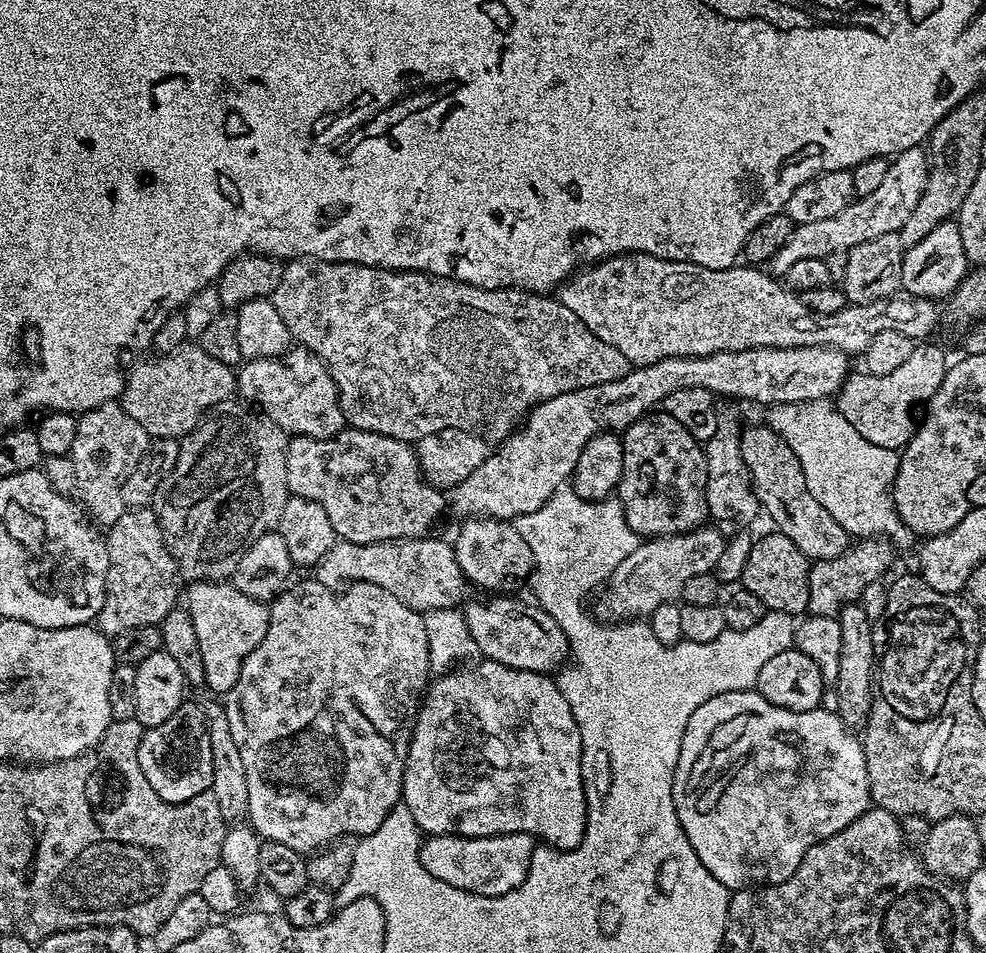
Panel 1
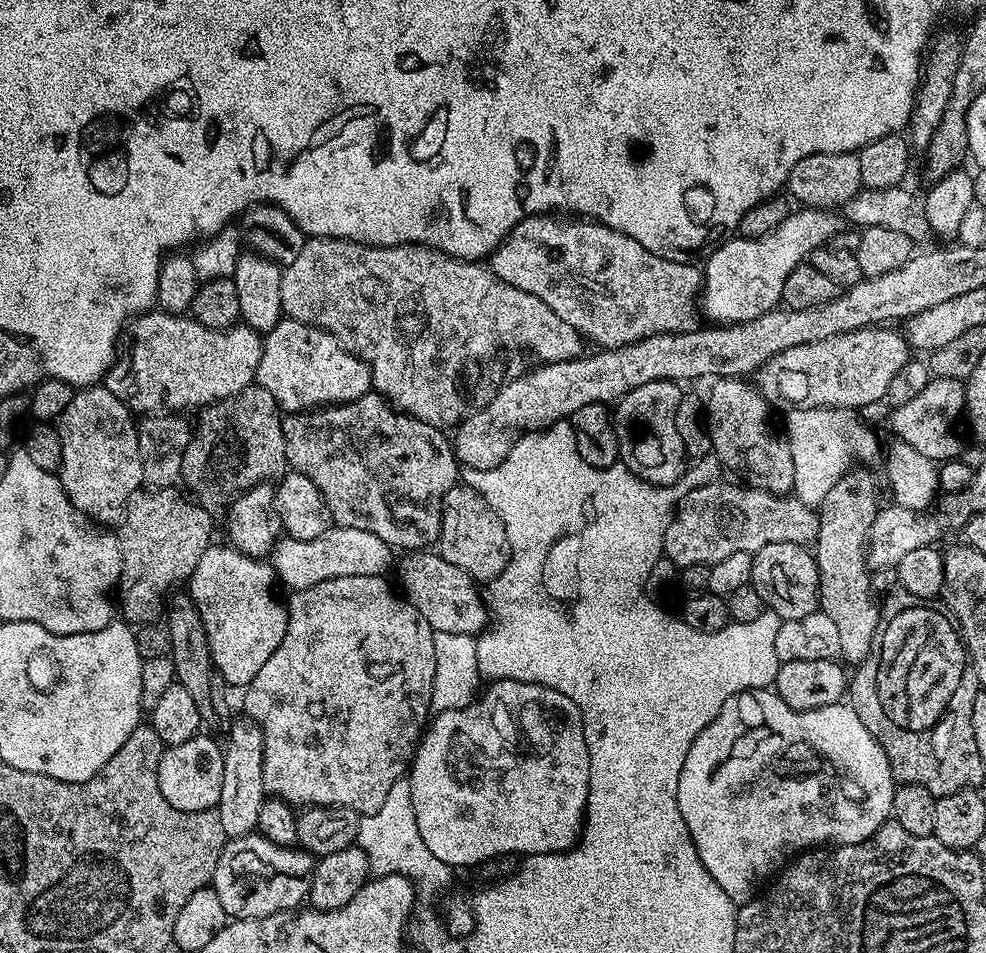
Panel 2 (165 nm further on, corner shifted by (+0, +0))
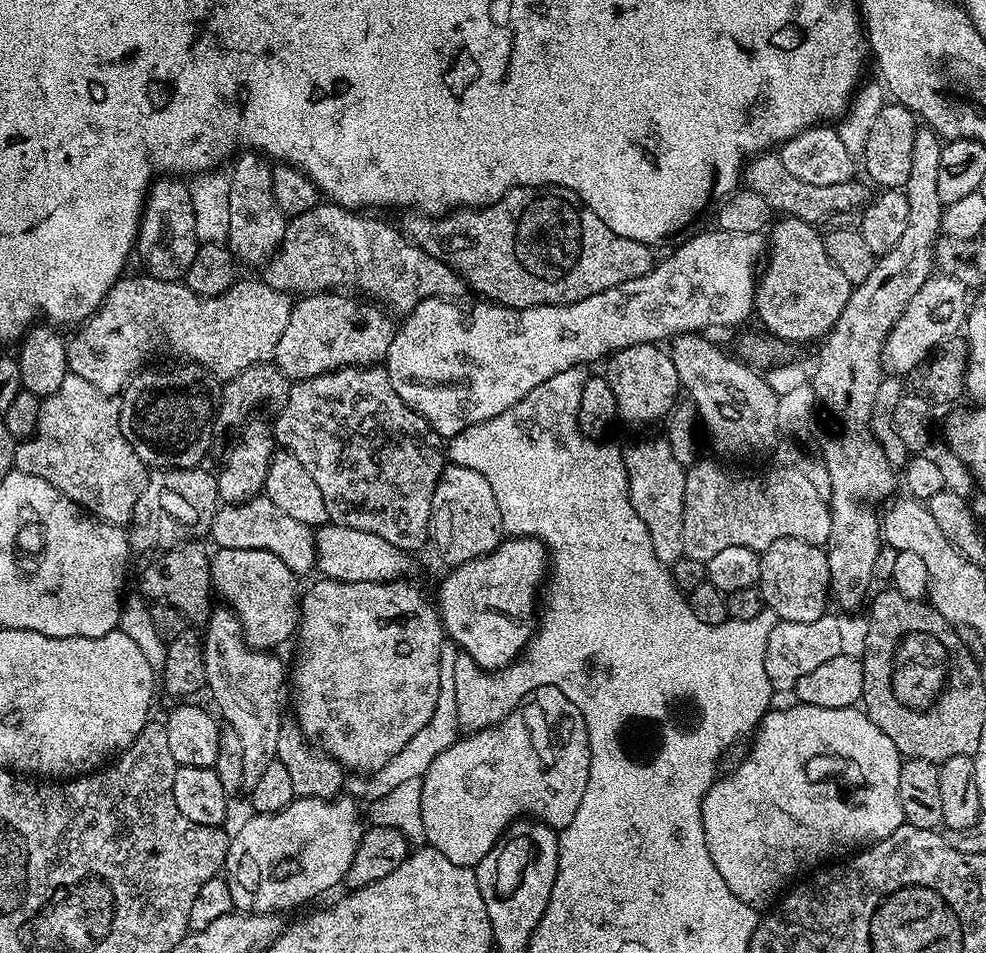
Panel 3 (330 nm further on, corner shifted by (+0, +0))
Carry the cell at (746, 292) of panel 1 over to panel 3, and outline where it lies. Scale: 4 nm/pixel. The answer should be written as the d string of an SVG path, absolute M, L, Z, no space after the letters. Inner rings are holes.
M555 186L547 190L542 188L512 188L501 200L487 204L485 208L461 208L435 218L427 214L416 214L413 217L413 220L408 220L405 224L402 224L402 228L419 248L426 250L426 254L446 262L446 266L453 268L469 289L473 288L474 291L481 292L484 295L481 297L503 304L506 308L529 308L539 304L573 304L582 298L590 298L590 294L610 290L610 286L630 282L630 278L645 276L654 267L653 249L649 245L634 242L634 238L622 238L622 234L614 234L614 230L610 230L610 226L606 226L606 222L602 222L602 218L598 218L598 214L594 214L594 210L587 208L573 192Z

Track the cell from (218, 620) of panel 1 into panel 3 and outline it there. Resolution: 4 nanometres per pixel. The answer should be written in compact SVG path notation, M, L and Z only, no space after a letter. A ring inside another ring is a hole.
M216 548L211 553L212 557L212 587L215 595L220 596L225 605L236 613L240 624L244 628L244 635L249 644L261 650L276 650L279 644L284 644L288 639L293 639L298 628L300 618L301 593L296 592L298 577L295 572L274 554L266 550L230 550L229 548Z

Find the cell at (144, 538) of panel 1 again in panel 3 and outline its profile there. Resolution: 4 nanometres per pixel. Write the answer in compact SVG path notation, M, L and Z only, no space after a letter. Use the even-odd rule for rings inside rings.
M204 466L165 468L149 475L148 484L134 506L127 529L128 543L133 553L159 554L180 544L199 541L211 533L212 520L216 517L221 498L215 475L206 469Z

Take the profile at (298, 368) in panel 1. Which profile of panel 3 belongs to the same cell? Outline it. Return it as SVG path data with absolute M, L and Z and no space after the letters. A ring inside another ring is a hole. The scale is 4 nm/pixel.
M340 290L301 295L292 305L290 322L286 322L282 338L278 338L274 363L292 382L309 380L340 368L383 365L396 333L393 317L383 312L375 303Z

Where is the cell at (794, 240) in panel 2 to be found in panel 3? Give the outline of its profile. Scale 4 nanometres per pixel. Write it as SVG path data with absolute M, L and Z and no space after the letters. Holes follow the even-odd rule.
M719 230L711 231L700 232L697 236L690 237L685 244L678 245L661 264L659 261L652 271L645 274L645 276L630 278L630 282L610 286L610 290L590 294L590 298L582 298L573 304L539 304L529 308L506 308L503 304L495 302L480 302L484 304L476 304L473 308L459 308L456 305L457 301L452 298L442 296L426 298L422 302L418 302L418 306L414 306L414 310L403 317L404 325L399 325L396 328L394 338L390 342L390 350L386 361L390 386L394 386L394 394L398 394L398 398L402 398L402 402L406 402L406 406L410 406L418 414L422 414L422 418L426 418L428 425L440 437L451 438L470 426L481 424L498 414L502 414L502 410L510 410L510 406L514 406L514 402L518 402L523 396L530 394L530 390L534 390L534 386L542 386L542 382L546 382L546 378L554 378L554 374L562 374L562 370L570 370L577 366L588 366L591 360L601 359L600 361L603 361L611 356L613 352L622 350L626 346L660 344L661 342L671 341L685 332L700 334L708 330L704 328L728 328L731 324L740 324L747 316L751 317L753 315L756 307L756 281L758 279L758 269L766 256L766 236L764 232L730 234Z

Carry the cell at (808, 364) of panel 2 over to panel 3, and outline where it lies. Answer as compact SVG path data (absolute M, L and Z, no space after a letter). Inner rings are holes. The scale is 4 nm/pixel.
M943 274L929 276L922 290L918 290L918 294L910 298L910 306L902 310L902 316L888 331L882 357L883 367L892 374L913 372L937 344L949 340L965 327L969 307L970 292L962 282Z

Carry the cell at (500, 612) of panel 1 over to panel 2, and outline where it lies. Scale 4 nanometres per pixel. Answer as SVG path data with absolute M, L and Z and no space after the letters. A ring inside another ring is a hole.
M412 550L400 564L400 580L404 583L403 595L408 603L413 604L418 614L432 628L433 632L446 634L466 634L476 636L489 627L490 613L485 600L466 570L458 570L436 550Z

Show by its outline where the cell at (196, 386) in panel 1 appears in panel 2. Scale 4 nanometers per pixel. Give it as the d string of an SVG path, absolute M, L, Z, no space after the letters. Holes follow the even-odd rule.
M149 310L133 319L127 325L112 367L105 374L102 384L123 404L136 414L160 414L165 410L197 408L203 410L219 400L238 394L238 390L249 388L254 383L258 362L262 358L264 341L261 333L240 322L219 332L193 320L191 315L175 312Z

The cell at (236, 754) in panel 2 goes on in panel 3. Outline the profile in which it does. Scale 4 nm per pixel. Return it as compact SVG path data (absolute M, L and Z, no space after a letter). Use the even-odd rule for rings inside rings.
M227 606L213 607L212 613L208 615L207 624L203 625L202 639L206 662L206 692L207 695L212 695L213 702L220 707L219 715L223 723L229 728L238 730L242 738L242 778L244 788L250 790L256 785L258 778L262 778L266 766L270 766L270 762L277 759L278 730L282 719L280 711L284 708L284 700L286 704L286 664L284 668L283 662L271 651L252 647L244 635L240 619Z

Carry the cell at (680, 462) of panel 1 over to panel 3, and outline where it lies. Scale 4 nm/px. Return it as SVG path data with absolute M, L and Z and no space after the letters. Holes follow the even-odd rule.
M639 344L626 346L607 357L608 372L606 379L610 382L610 390L614 390L614 402L618 402L618 416L628 424L648 424L651 420L663 421L668 413L676 407L682 389L678 370L674 370L674 362L667 351L663 352L660 344Z

